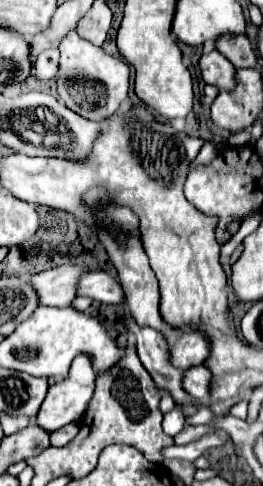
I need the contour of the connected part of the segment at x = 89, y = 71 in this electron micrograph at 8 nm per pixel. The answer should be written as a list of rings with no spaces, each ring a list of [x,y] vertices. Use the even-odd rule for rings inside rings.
[[[75,29],[63,37],[59,43],[61,59],[57,71],[57,93],[59,99],[75,113],[91,121],[103,121],[113,115],[121,101],[127,97],[129,79],[131,79],[131,65],[125,63],[121,57],[109,55],[103,47],[95,47],[93,43],[85,41],[77,35]]]

